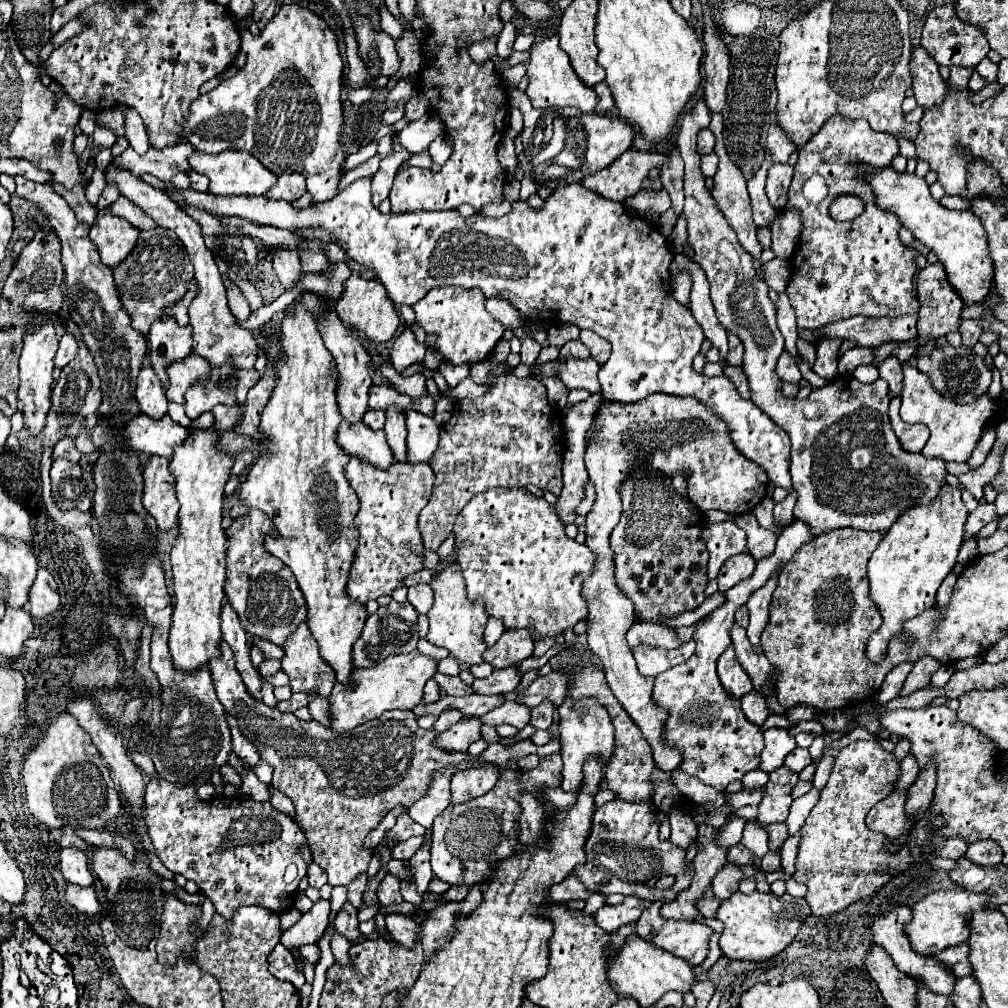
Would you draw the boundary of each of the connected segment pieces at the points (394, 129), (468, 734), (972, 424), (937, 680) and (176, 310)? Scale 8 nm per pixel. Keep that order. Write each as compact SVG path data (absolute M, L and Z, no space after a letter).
M402 118L402 120L399 120L396 124L393 124L392 126L381 125L375 137L373 138L373 141L378 141L381 137L385 135L393 136L398 132L400 132L400 130L402 130L402 128L404 128L404 126L406 126L406 124L409 124L409 123L410 122L408 122L408 120L406 120L405 118Z
M468 716L448 730L438 734L438 746L454 752L466 752L468 746L482 738L482 726L486 726L478 716Z
M914 366L904 368L900 418L910 424L922 422L930 428L930 438L928 438L926 446L922 448L922 454L926 454L928 458L942 456L946 462L968 462L972 456L972 450L976 448L976 444L980 440L980 434L984 432L984 428L988 424L996 422L998 412L1000 412L1000 416L1004 416L1000 400L992 400L988 394L984 394L982 398L978 398L978 402L974 402L970 406L962 406L956 402L950 402L948 398L942 398L932 388L926 374L916 370Z
M942 664L936 672L934 672L934 676L932 676L932 686L946 686L946 682L950 680L950 676L954 674L954 666L952 664Z
M192 278L188 282L186 294L180 300L176 300L172 306L168 306L168 308L162 310L162 318L172 318L172 320L178 322L178 326L188 326L188 320L190 320L188 318L188 306L196 298L196 294L198 294L198 286L196 286L196 280Z

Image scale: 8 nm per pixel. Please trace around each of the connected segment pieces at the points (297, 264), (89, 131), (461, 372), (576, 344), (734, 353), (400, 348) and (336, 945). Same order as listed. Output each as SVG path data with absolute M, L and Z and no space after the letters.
M290 248L276 250L272 260L274 260L274 272L278 274L282 286L286 290L292 290L302 280L302 276L304 276L298 250L290 250Z
M83 109L78 121L78 126L81 128L83 134L92 135L95 130L96 114L90 110Z
M442 362L438 366L438 370L448 380L448 386L456 386L460 380L464 380L468 376L470 366L450 366L448 362Z
M570 340L560 348L560 356L566 358L590 358L590 350L580 340Z
M728 332L728 344L730 344L730 350L728 350L728 356L726 356L726 364L728 366L740 366L742 364L742 356L744 356L744 346L736 338L734 332Z
M406 328L394 342L392 346L392 352L390 352L390 358L392 358L392 364L398 372L402 372L406 366L414 364L414 362L422 362L424 360L424 354L426 354L426 346L424 344L418 344L412 330Z
M334 934L334 936L332 936L332 954L334 954L334 958L336 958L338 964L350 966L350 962L352 962L350 952L348 952L350 946L352 946L352 942L346 940L344 936L340 936L340 934Z

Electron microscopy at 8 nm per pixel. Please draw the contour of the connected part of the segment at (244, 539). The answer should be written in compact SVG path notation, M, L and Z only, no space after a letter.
M250 510L246 516L236 518L226 534L228 578L224 592L228 602L238 612L238 618L248 634L284 646L284 642L294 634L298 624L306 622L306 600L292 570L264 548L264 536L276 534L270 518L266 518L262 510Z

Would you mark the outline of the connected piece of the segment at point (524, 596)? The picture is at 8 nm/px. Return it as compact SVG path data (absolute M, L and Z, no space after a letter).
M490 488L482 494L476 494L466 506L464 510L458 514L456 522L454 522L454 536L456 536L456 542L454 542L454 556L456 556L456 564L460 566L462 574L464 574L464 580L466 580L466 590L468 590L468 598L470 600L482 600L484 602L484 608L486 608L486 614L488 616L494 616L494 618L500 618L504 622L504 628L506 630L528 630L532 634L534 640L540 640L540 638L556 638L558 634L564 634L568 628L574 628L576 622L580 620L586 620L588 618L588 600L586 596L582 594L582 584L584 580L594 574L594 568L596 568L596 554L586 546L586 544L578 544L576 540L568 538L566 532L564 532L564 522L558 518L556 514L556 508L552 504L548 504L544 498L538 498L534 496L532 492L524 490L524 488Z

